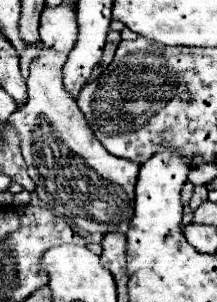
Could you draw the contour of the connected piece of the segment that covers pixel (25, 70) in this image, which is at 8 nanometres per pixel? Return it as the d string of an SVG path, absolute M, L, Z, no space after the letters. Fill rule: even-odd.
M29 46L20 56L20 71L24 80L29 77L30 62L39 54L40 46Z

